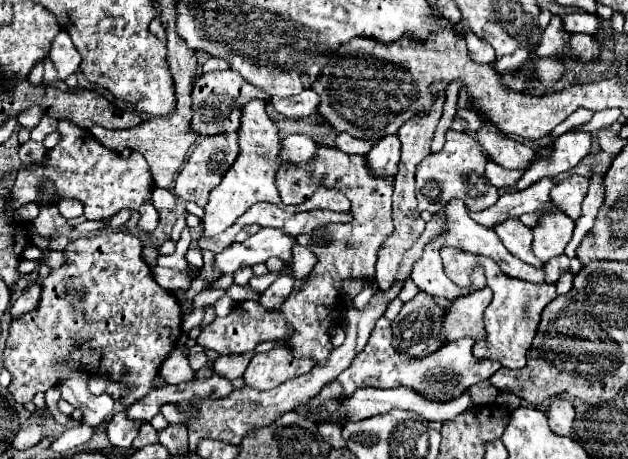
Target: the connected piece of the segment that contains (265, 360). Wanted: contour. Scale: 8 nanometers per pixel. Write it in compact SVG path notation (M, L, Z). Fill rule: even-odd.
M277 348L271 352L255 354L247 370L243 372L243 380L251 388L271 390L289 378L307 374L313 366L313 360L293 358L293 354L287 348Z

